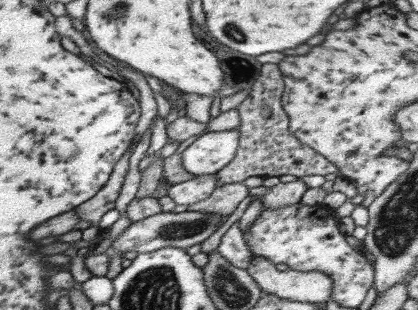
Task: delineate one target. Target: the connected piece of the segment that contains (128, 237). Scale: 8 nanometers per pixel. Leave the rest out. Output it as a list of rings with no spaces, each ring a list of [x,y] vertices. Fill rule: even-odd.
[[[161,212],[143,218],[143,220],[132,222],[115,241],[108,243],[108,245],[121,253],[131,250],[131,252],[137,252],[138,254],[156,253],[165,247],[187,249],[193,244],[199,244],[207,240],[226,220],[227,218],[222,218],[222,216],[216,214],[208,214],[208,212]]]

